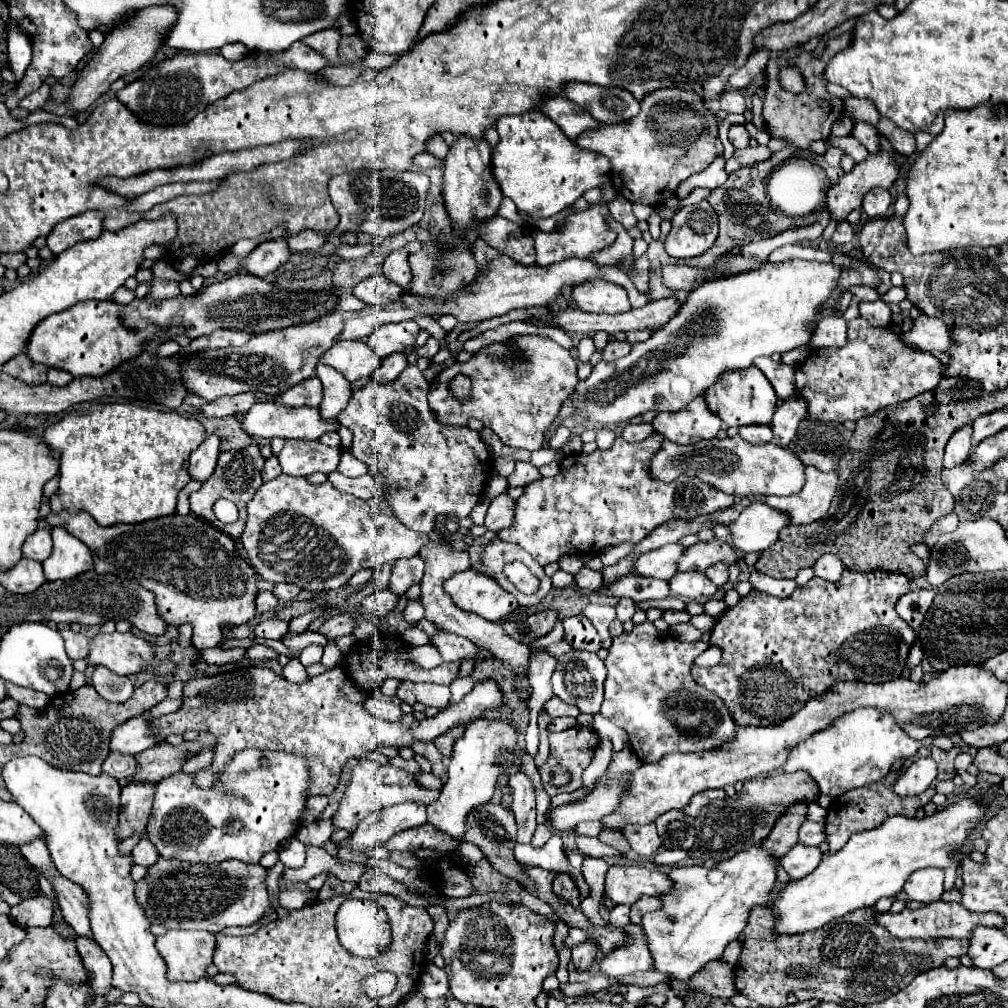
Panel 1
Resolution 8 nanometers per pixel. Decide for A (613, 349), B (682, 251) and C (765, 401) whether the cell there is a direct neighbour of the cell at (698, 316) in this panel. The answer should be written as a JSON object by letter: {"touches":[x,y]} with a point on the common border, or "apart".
{"A":{"touches":[619,357]},"B":"apart","C":{"touches":[723,374]}}

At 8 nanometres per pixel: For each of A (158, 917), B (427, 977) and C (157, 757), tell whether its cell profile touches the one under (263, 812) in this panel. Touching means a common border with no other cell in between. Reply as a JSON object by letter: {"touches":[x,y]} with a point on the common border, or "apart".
{"A":{"touches":[208,863]},"B":"apart","C":{"touches":[168,776]}}

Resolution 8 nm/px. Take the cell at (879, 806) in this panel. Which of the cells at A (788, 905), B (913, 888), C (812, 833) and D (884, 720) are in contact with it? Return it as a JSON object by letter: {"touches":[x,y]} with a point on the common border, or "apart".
{"A":{"touches":[869,829]},"B":"apart","C":{"touches":[824,832]},"D":{"touches":[857,787]}}

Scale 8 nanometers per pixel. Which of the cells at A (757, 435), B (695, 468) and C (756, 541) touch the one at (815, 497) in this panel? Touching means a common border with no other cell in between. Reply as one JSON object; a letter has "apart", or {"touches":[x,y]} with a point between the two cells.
{"A":"apart","B":{"touches":[793,493]},"C":{"touches":[778,509]}}

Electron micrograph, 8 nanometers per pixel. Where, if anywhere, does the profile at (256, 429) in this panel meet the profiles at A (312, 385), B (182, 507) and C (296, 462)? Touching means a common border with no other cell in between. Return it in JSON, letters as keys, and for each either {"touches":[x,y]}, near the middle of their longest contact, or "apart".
{"A":{"touches":[296,406]},"B":"apart","C":{"touches":[302,439]}}

